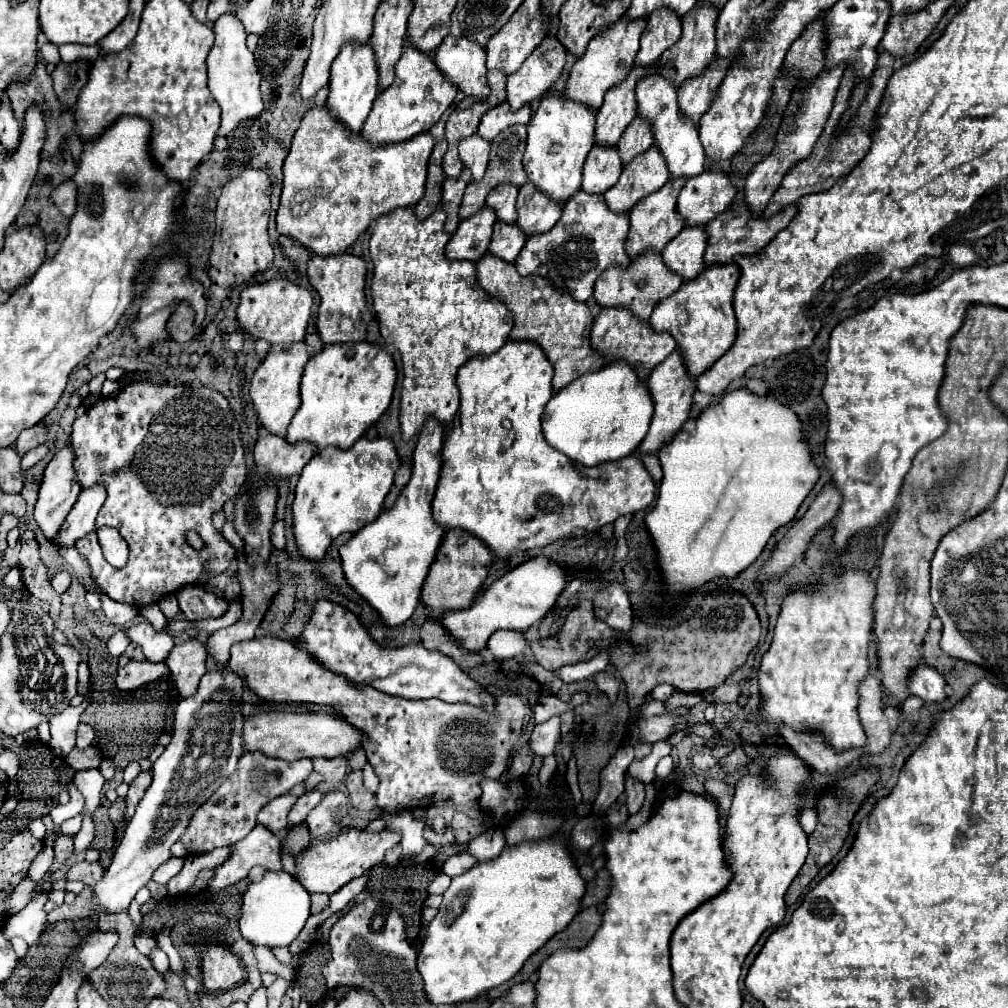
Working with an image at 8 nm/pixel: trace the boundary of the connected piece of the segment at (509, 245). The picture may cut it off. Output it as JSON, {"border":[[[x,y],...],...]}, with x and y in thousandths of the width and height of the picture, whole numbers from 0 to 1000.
{"border":[[[492,219],[484,251],[492,253],[492,255],[496,255],[496,257],[500,257],[504,261],[510,261],[514,251],[520,245],[520,241],[522,241],[522,235],[512,223],[504,223],[504,221]]]}

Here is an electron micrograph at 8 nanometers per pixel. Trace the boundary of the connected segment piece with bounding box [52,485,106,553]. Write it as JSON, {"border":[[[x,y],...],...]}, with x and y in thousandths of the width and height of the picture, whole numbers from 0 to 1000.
{"border":[[[93,481],[79,489],[77,497],[73,499],[65,517],[62,519],[56,535],[52,537],[58,549],[62,549],[67,543],[73,543],[73,539],[77,535],[81,535],[83,531],[87,531],[91,527],[95,511],[99,507],[103,495],[105,495],[105,487],[101,481]]]}

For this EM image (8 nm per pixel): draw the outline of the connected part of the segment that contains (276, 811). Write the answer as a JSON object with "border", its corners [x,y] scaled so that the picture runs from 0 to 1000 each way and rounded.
{"border":[[[280,789],[280,791],[274,791],[270,797],[264,797],[260,803],[258,803],[258,809],[254,811],[254,814],[262,820],[266,820],[270,826],[274,828],[280,828],[284,822],[286,822],[286,814],[284,814],[284,809],[288,805],[288,801],[292,799],[294,791],[290,789]]]}

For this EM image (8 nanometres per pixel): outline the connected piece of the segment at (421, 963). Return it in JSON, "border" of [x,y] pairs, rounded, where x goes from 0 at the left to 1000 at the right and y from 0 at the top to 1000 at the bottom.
{"border":[[[556,830],[500,840],[492,852],[472,856],[466,864],[450,870],[440,886],[435,908],[421,918],[421,932],[415,941],[415,965],[421,975],[423,991],[431,999],[454,997],[508,971],[528,945],[569,912],[575,904],[577,888],[579,874]]]}

